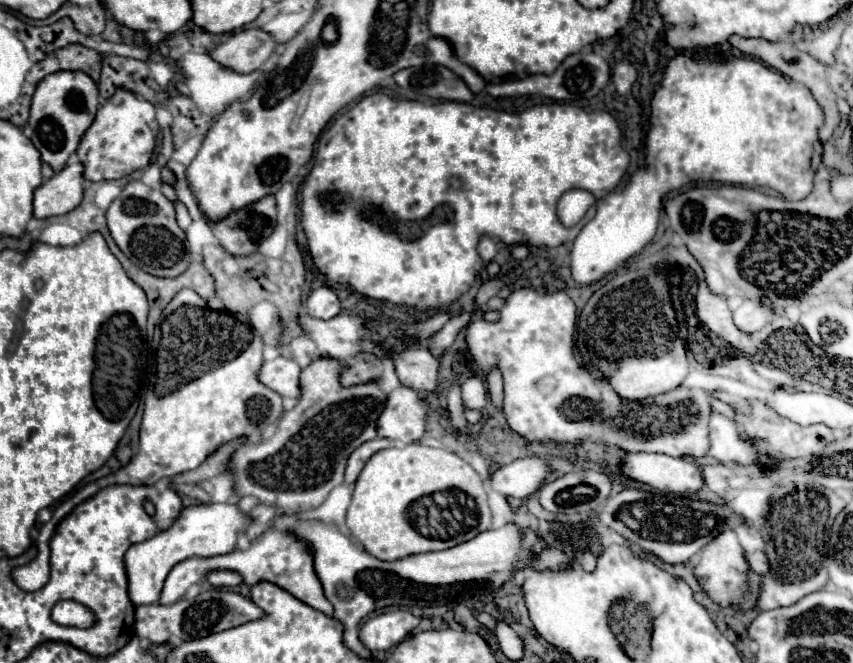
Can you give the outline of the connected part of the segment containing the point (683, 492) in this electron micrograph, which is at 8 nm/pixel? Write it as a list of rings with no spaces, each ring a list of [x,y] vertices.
[[[626,454],[622,472],[658,492],[676,496],[692,496],[696,484],[700,484],[700,472],[692,462],[666,454]]]

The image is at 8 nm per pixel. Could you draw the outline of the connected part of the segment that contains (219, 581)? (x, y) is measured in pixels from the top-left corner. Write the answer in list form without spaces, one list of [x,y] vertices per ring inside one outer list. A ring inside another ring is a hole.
[[[210,572],[206,578],[216,588],[232,588],[242,584],[242,576],[238,572]]]

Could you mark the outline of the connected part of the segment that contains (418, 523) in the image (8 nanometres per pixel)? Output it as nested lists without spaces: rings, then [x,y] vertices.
[[[418,442],[376,452],[360,472],[346,512],[352,536],[384,562],[458,546],[488,530],[490,522],[484,482],[472,466],[452,452]]]

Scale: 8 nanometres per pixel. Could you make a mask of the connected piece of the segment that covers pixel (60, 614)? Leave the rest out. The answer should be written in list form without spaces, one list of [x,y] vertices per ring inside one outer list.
[[[60,600],[52,610],[52,620],[62,626],[74,626],[74,628],[90,628],[96,622],[94,612],[74,600]]]

